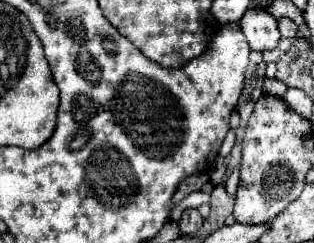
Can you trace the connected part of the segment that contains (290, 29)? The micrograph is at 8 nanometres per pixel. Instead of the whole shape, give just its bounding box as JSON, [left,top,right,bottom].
[278,17,298,39]

